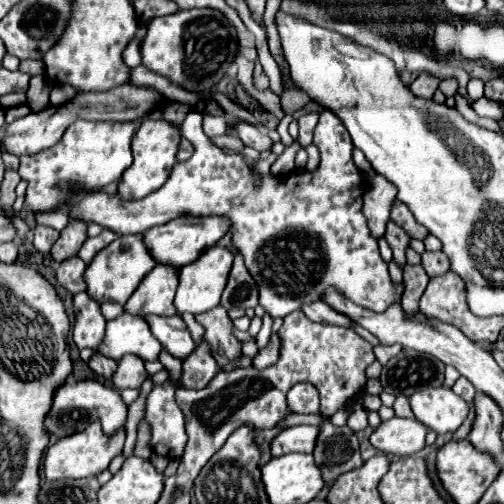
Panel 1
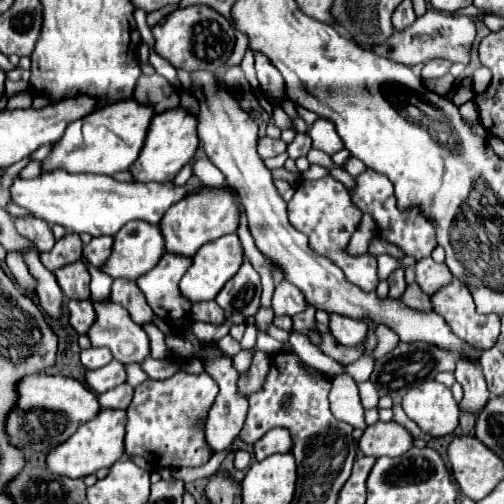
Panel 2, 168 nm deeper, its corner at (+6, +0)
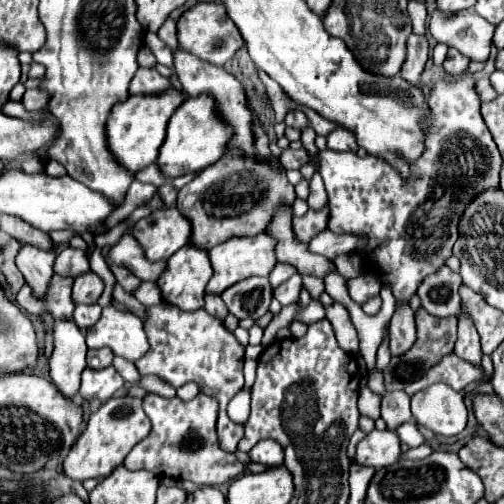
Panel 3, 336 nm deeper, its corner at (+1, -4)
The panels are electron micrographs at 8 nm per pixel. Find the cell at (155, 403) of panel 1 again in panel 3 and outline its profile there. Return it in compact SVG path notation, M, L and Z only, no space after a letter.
M147 393L143 397L143 411L151 421L151 431L125 457L123 465L127 469L147 469L159 477L185 479L197 485L221 485L235 479L245 469L245 465L233 453L225 453L223 449L219 449L215 433L215 397L199 393L191 401L181 401L179 397L165 399L161 395Z

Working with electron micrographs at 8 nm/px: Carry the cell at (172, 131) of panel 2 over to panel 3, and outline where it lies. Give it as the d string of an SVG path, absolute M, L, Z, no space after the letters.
M203 93L197 97L187 97L177 107L177 111L171 115L165 141L163 141L163 145L159 149L159 157L157 157L157 165L163 175L175 179L175 177L181 177L187 173L197 173L197 171L213 165L217 159L221 159L221 155L225 153L225 145L231 137L231 129L215 117L213 107L215 107L213 97Z

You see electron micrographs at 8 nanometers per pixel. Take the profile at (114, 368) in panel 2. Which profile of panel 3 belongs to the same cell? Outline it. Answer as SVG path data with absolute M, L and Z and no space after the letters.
M111 365L107 369L85 369L83 371L83 379L81 379L81 397L83 399L91 399L97 397L99 401L109 401L117 391L121 391L125 385L123 377L117 373L117 369Z

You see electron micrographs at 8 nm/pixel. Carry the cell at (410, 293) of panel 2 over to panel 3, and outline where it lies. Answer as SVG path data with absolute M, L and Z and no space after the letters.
M425 309L415 311L415 323L417 323L417 341L413 347L403 355L393 355L391 363L383 369L383 383L387 391L405 389L409 383L423 377L433 365L437 365L445 355L453 351L453 345L457 341L457 317L435 317L427 313Z

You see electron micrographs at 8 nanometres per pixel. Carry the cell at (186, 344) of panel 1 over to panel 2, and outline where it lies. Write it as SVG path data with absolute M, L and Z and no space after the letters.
M114 279L112 283L112 293L110 293L112 301L120 303L124 309L128 309L130 317L136 323L146 323L152 321L152 309L150 305L146 305L146 299L142 297L142 291L138 289L136 281L126 281L126 279Z

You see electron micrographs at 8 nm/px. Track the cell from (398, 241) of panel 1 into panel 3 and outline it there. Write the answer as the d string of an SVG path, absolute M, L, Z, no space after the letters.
M407 301L397 303L391 323L389 323L389 337L391 337L391 353L393 355L405 353L415 343L413 309L409 307Z

